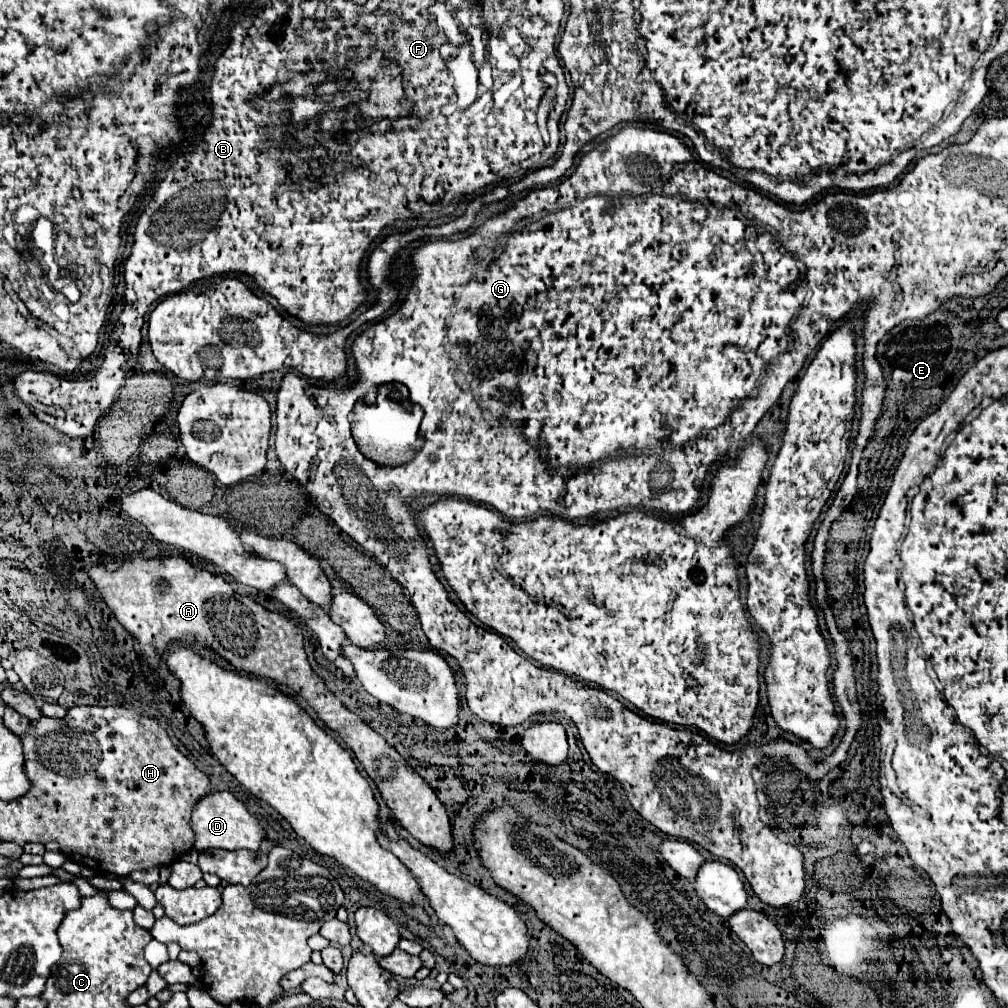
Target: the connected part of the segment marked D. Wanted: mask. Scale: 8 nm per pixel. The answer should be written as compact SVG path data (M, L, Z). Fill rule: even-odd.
M216 792L204 796L192 814L192 830L196 832L194 848L198 852L208 848L224 848L224 850L252 850L256 852L260 848L260 842L266 838L266 832L262 830L258 818L246 810L246 806L236 800L230 792Z

